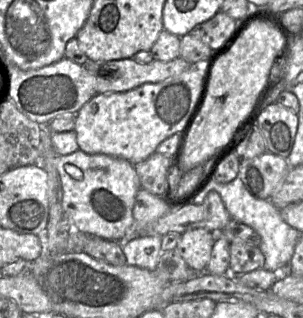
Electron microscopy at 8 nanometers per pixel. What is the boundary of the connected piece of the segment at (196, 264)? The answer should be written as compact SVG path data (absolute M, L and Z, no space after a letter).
M203 228L181 234L175 250L187 265L198 273L206 272L216 234Z

